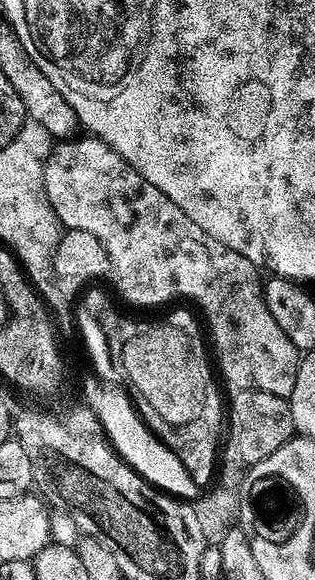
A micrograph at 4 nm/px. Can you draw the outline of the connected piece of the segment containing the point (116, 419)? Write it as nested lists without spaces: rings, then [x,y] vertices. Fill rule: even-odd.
[[[94,375],[88,377],[82,385],[82,393],[86,396],[85,404],[98,417],[100,424],[103,425],[105,438],[113,446],[118,456],[127,461],[144,480],[164,493],[169,493],[171,497],[179,498],[187,503],[193,502],[199,496],[200,486],[192,483],[192,475],[188,475],[188,471],[184,471],[184,463],[180,463],[180,459],[176,459],[176,455],[172,455],[172,451],[168,451],[166,444],[158,440],[150,432],[150,428],[142,422],[135,402],[129,401],[118,390],[120,388],[107,387]]]

